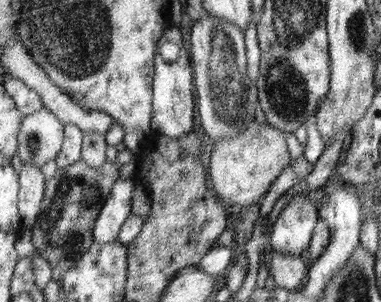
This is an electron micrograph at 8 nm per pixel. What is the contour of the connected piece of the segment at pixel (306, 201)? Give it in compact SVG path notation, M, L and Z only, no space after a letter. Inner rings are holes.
M296 194L272 225L273 250L280 254L301 256L311 244L319 219L313 200L303 194Z

